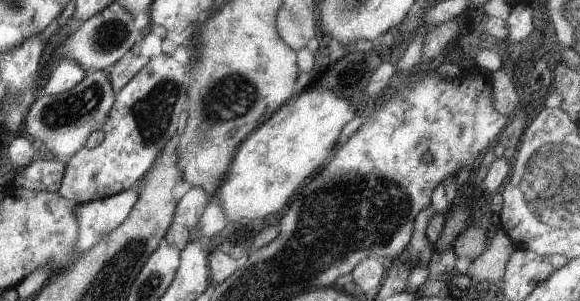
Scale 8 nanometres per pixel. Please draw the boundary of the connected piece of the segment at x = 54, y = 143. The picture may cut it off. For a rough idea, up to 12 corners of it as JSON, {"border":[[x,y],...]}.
{"border":[[107,71],[29,105],[25,133],[63,163],[114,104]]}

